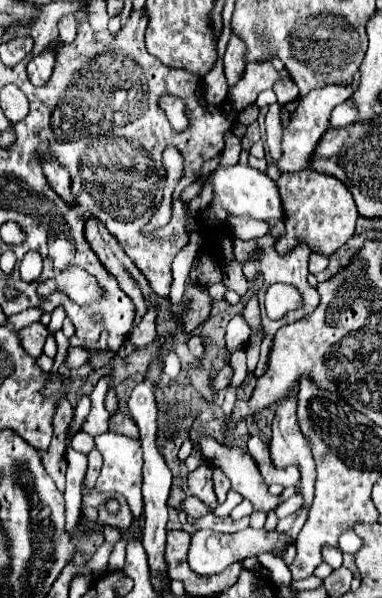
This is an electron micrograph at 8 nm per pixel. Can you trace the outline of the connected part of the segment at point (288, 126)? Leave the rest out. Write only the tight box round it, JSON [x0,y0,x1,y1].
[277,85,353,173]

